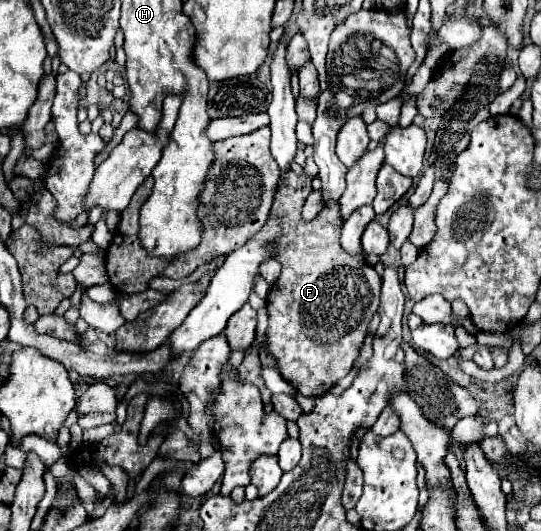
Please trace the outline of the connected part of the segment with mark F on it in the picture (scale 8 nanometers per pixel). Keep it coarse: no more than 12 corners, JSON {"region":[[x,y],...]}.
{"region":[[313,176],[271,214],[283,266],[267,348],[303,396],[349,374],[381,278],[339,244],[339,204],[301,222]]}

